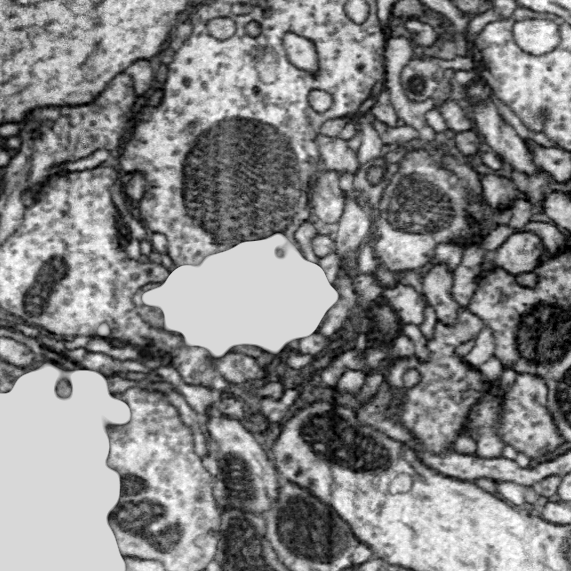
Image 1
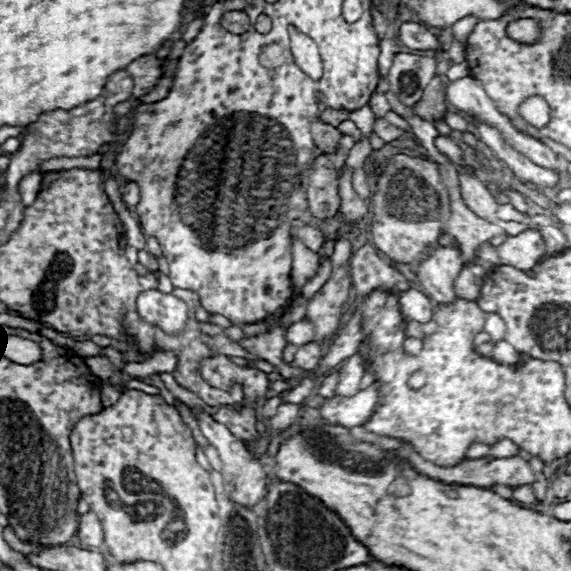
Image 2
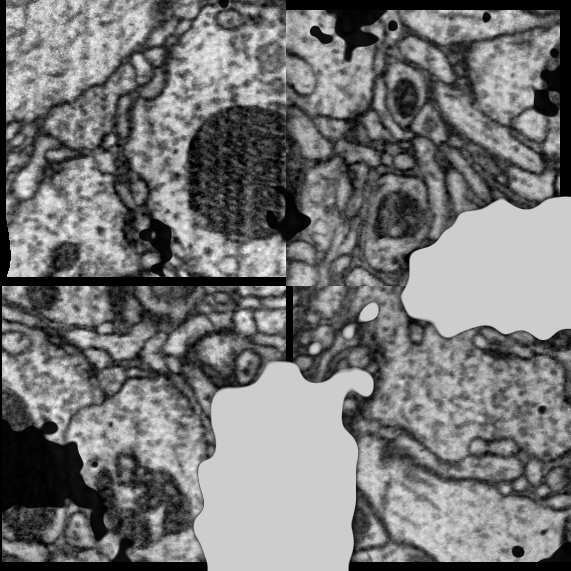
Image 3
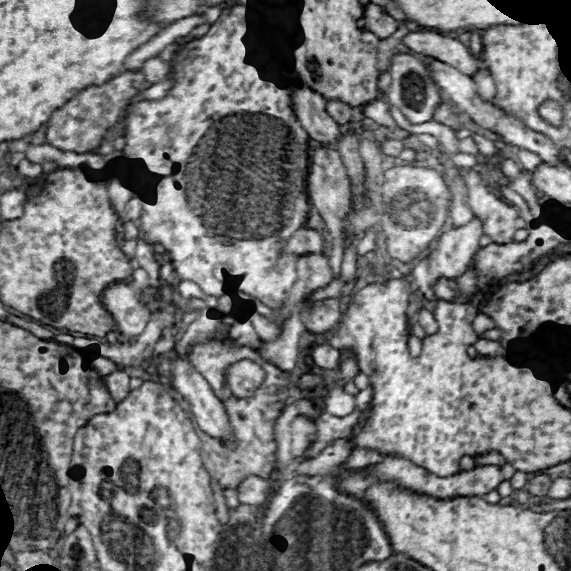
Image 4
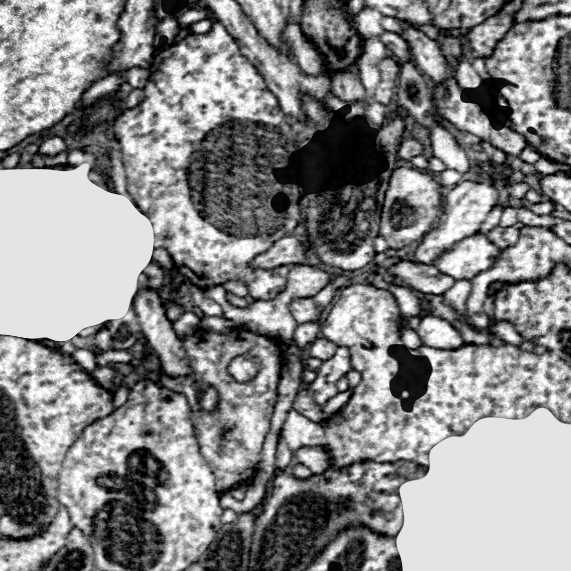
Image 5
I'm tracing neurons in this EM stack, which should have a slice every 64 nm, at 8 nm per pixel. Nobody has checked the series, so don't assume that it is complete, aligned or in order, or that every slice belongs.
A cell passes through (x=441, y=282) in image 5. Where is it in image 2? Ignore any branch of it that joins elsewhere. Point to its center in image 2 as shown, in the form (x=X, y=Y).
(x=468, y=286)

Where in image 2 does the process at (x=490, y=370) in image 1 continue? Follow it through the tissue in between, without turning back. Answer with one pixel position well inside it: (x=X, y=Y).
(x=504, y=353)

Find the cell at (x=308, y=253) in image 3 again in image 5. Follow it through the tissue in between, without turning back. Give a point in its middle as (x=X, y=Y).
(x=287, y=250)

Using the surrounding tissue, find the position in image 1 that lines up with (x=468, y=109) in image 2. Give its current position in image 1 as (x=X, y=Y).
(x=475, y=113)

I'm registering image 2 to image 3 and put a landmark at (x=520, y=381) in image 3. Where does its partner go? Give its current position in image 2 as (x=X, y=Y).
(x=526, y=382)

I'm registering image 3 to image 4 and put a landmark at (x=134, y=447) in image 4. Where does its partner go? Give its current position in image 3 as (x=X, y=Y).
(x=133, y=434)

